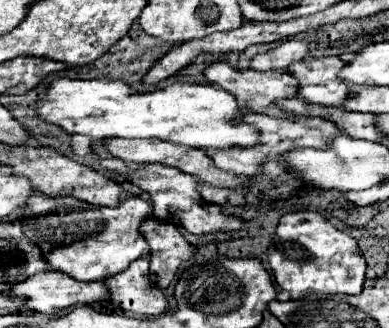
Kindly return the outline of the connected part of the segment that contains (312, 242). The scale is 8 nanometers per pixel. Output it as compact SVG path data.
M299 210L281 216L275 238L269 246L269 266L279 288L287 290L291 298L307 294L361 294L365 282L365 258L349 234L337 230L319 212Z

